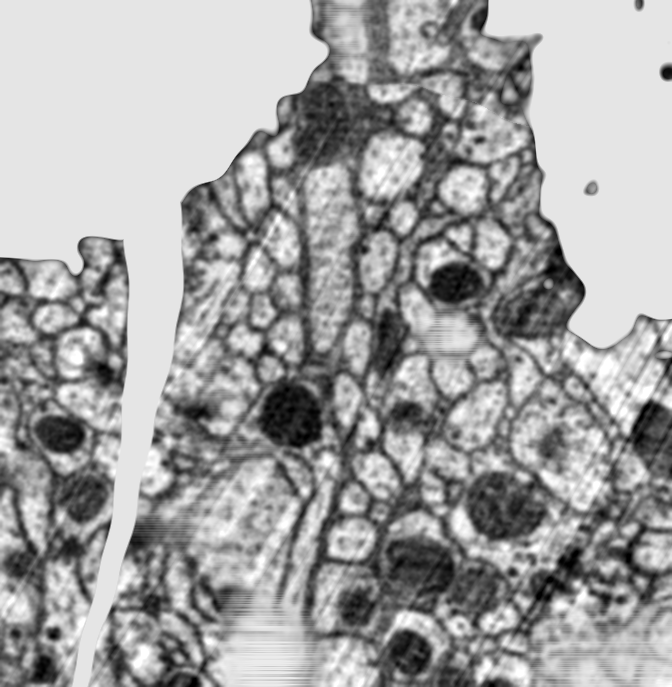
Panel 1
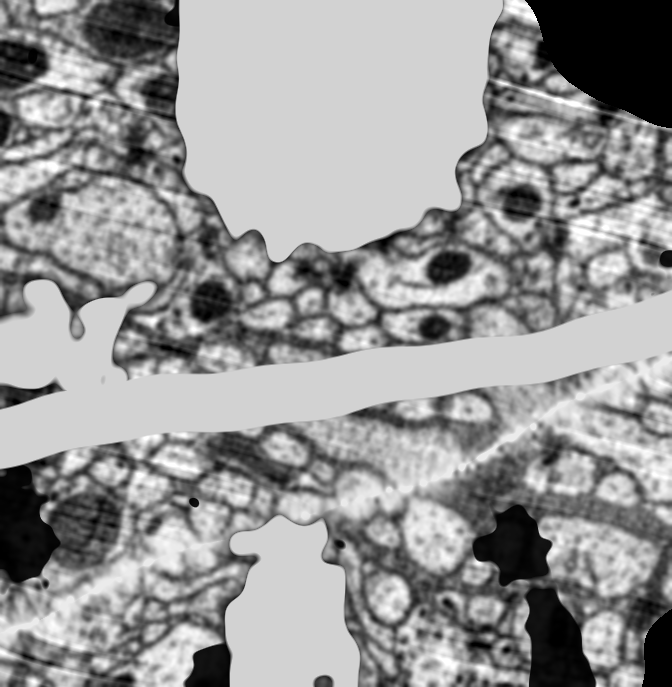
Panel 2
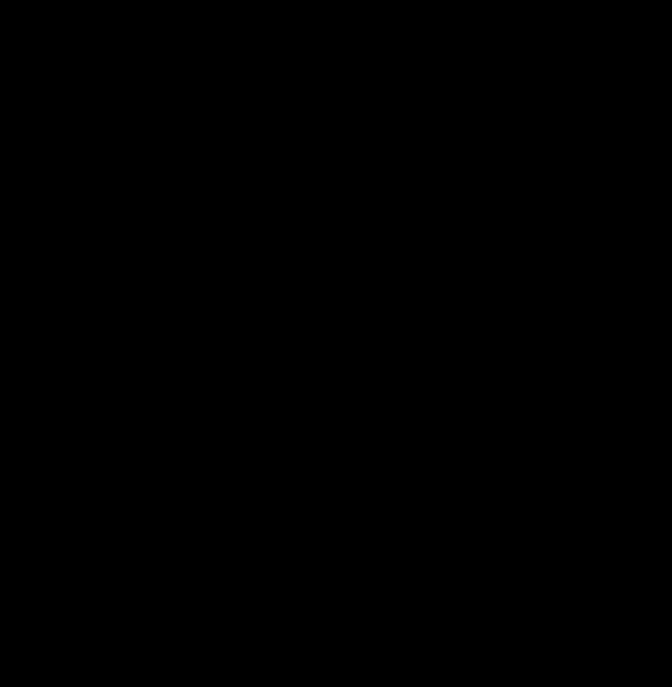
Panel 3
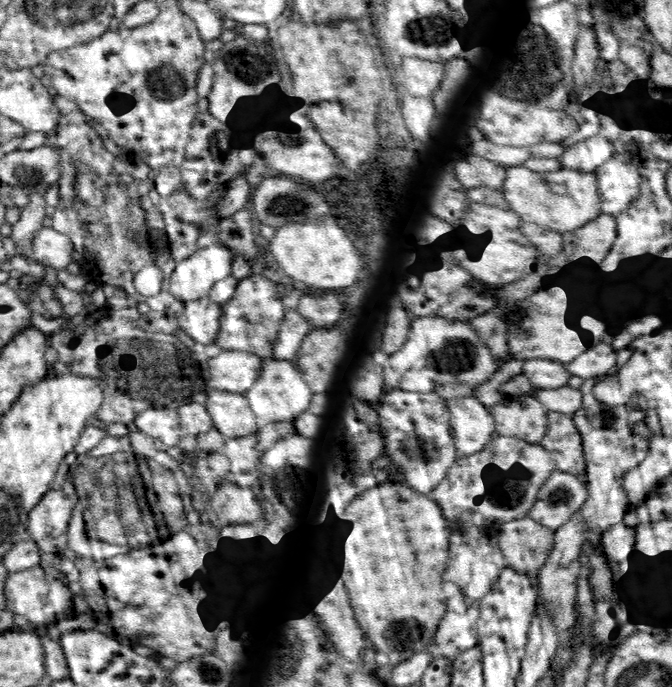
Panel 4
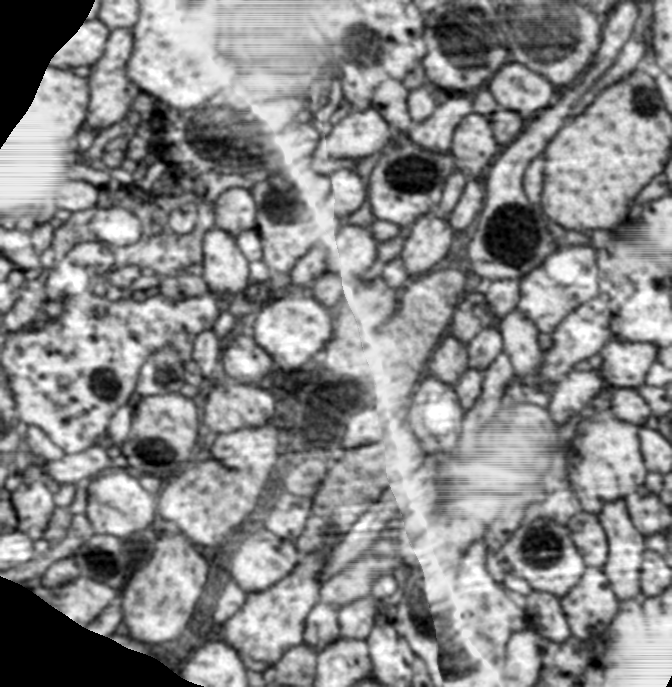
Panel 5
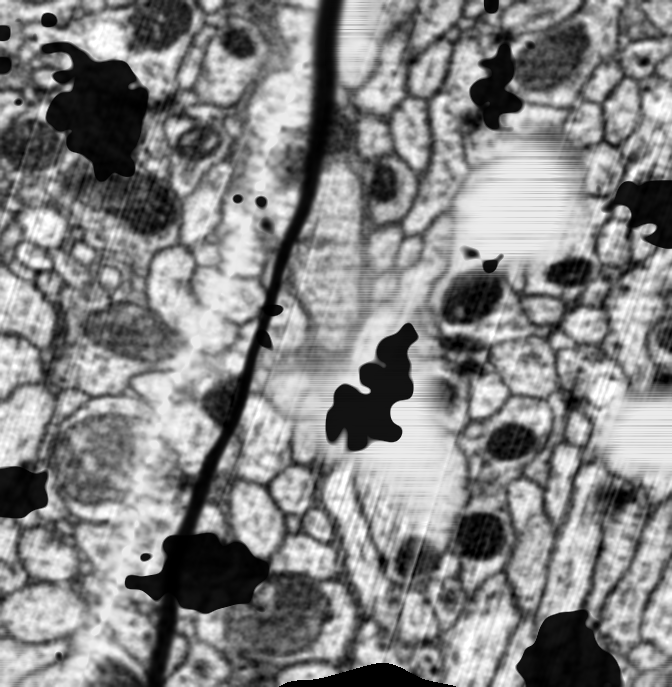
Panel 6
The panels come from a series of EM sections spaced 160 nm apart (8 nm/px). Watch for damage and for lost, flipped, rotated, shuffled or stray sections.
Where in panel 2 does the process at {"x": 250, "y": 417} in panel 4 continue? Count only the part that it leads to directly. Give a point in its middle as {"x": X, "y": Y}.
{"x": 208, "y": 517}

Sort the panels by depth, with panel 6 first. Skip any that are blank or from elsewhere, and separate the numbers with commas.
6, 4, 5, 1, 2

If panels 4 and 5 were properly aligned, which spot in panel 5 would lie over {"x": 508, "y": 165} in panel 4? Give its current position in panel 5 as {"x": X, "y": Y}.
{"x": 499, "y": 570}

